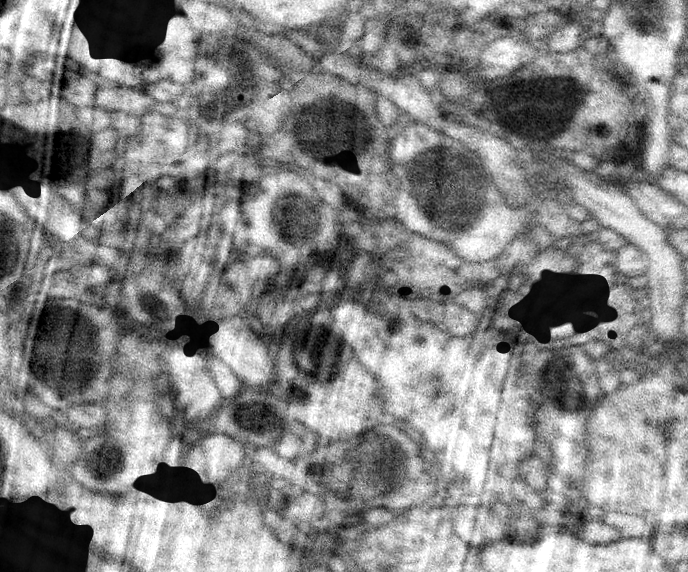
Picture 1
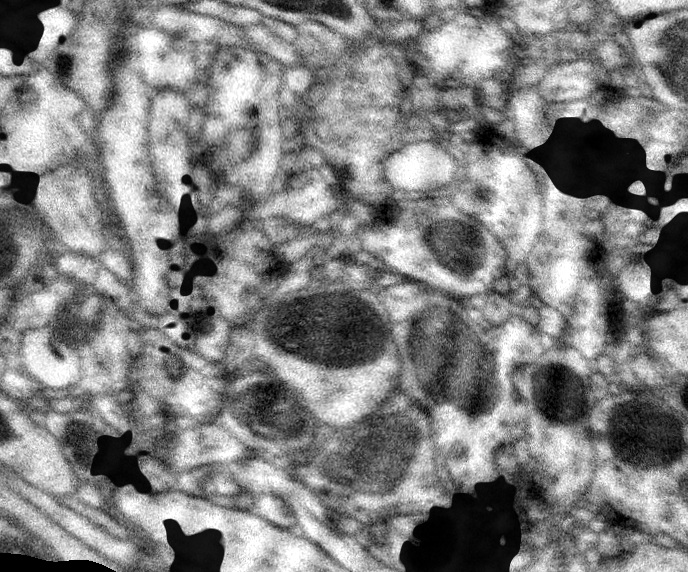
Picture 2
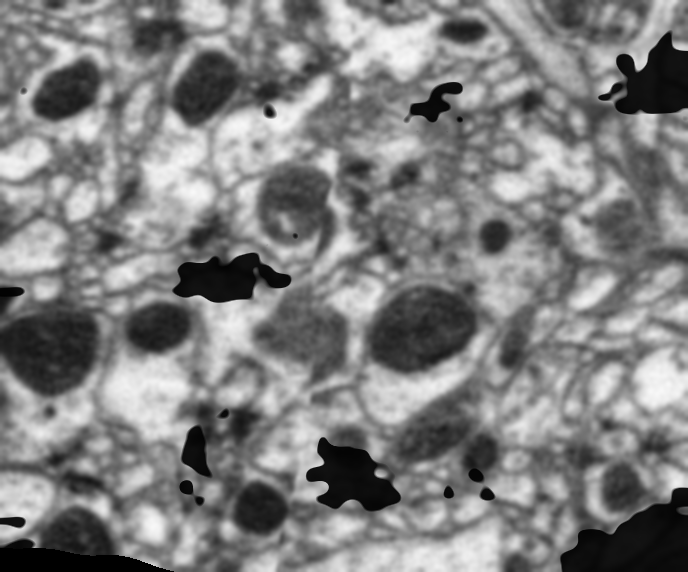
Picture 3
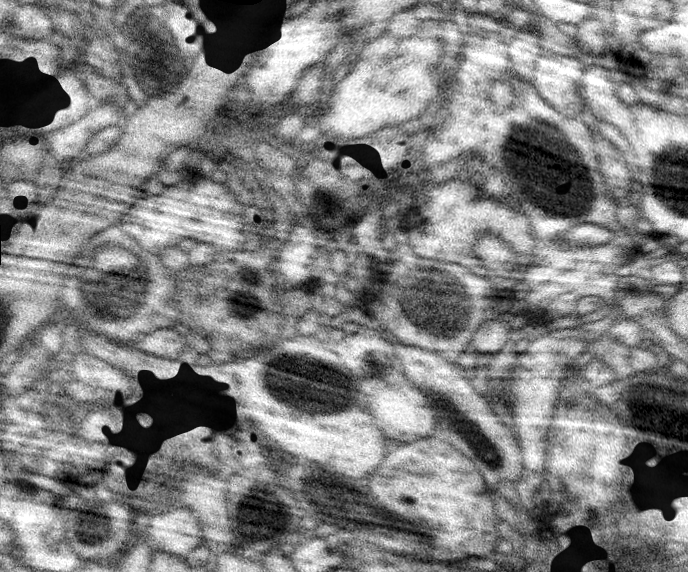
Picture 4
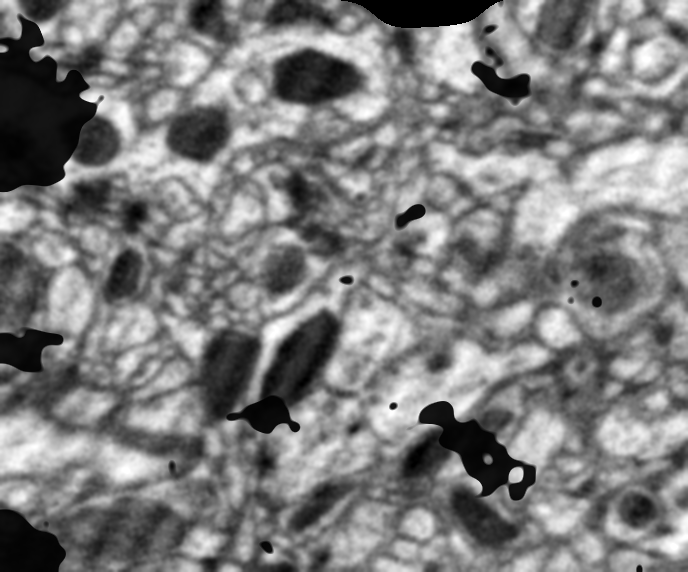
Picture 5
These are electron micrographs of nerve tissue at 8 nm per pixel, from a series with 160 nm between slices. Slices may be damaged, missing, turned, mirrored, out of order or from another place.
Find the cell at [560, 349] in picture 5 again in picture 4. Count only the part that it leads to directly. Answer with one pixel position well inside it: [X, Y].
[166, 343]

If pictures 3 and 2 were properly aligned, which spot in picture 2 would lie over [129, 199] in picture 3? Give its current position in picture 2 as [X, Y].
[600, 270]

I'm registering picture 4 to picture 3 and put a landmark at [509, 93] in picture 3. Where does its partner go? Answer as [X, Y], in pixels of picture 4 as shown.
[218, 158]

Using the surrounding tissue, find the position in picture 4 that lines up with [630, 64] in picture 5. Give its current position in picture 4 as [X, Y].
[89, 100]

